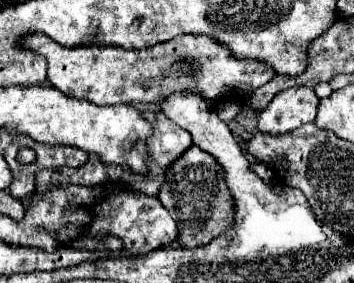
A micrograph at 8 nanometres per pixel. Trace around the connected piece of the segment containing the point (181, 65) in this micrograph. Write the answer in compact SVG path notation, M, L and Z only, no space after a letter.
M30 35L24 41L24 47L40 53L48 61L48 83L62 91L68 97L88 99L96 105L118 105L118 103L160 103L172 93L196 93L206 101L218 99L242 99L248 91L258 89L260 85L268 83L276 73L256 61L248 59L234 59L226 47L220 47L212 37L200 35L180 35L166 43L158 43L150 49L142 51L124 51L120 47L60 47L56 41L48 39L46 35Z

